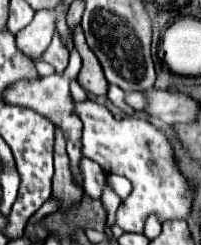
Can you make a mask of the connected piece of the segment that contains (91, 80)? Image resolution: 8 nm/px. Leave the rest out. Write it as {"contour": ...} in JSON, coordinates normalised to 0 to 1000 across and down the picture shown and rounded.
{"contour":[[[383,102],[363,118],[363,159],[373,159],[373,200],[393,208],[403,241],[413,241],[413,273],[393,290],[393,347],[433,371],[433,380],[463,380],[463,388],[532,388],[532,363],[542,363],[542,339],[512,306],[512,282],[473,233],[473,216],[443,200],[443,184],[423,176],[423,143],[413,143],[413,118]]]}

